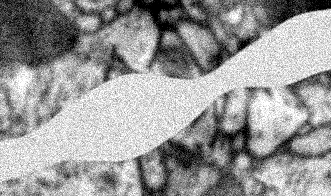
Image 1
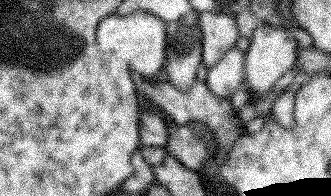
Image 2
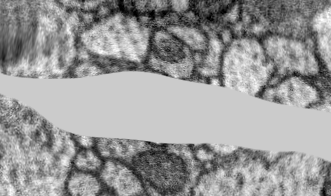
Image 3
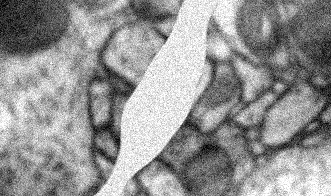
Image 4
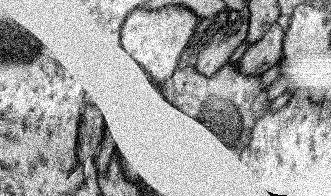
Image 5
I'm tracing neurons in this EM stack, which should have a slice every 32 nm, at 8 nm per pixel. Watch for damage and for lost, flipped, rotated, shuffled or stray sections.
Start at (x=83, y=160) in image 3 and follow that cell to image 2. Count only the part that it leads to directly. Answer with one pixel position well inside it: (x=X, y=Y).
(x=154, y=156)

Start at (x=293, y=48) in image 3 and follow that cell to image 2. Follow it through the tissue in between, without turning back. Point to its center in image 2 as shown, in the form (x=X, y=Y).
(x=314, y=59)

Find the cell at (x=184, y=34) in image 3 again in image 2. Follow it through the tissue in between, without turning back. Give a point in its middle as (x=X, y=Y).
(x=221, y=31)

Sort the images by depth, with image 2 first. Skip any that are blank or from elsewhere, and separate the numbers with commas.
2, 5, 4, 1, 3

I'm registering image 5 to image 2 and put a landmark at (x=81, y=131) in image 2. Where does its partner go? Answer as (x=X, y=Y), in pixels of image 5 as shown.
(x=27, y=126)

